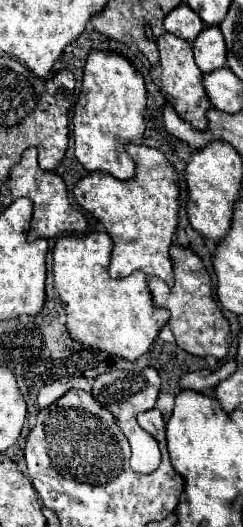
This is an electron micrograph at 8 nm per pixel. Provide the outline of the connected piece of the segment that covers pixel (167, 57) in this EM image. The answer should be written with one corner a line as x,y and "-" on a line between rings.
162,34
158,40
158,50
160,50
160,66
162,66
162,90
166,94
166,100
174,106
178,116
192,124
196,130
206,130
208,128
208,118
206,112
212,108
210,98
206,96
204,84
202,84
202,72
198,70
194,62
194,50
192,44
174,36
174,34

